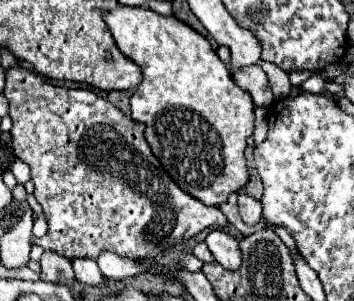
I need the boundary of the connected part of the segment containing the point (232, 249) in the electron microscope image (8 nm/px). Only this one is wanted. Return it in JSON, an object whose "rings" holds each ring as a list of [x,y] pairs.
{"rings":[[[210,231],[206,235],[206,245],[210,249],[210,253],[214,255],[214,259],[224,267],[224,269],[238,269],[242,263],[242,253],[240,253],[240,245],[238,241],[224,233],[224,231]]]}

